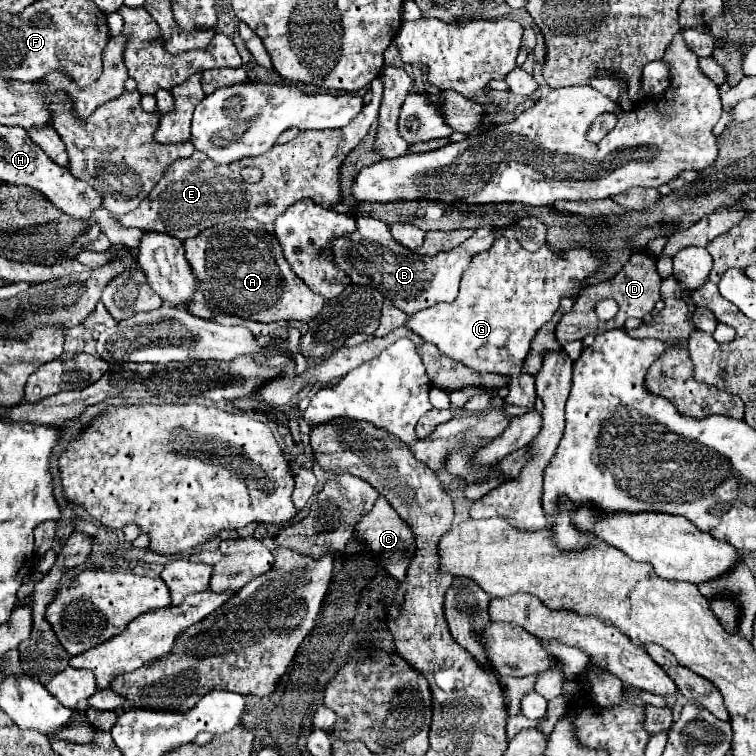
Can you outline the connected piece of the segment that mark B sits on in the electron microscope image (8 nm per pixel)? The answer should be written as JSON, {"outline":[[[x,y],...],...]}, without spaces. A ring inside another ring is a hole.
{"outline":[[[360,217],[358,233],[334,241],[334,261],[338,261],[340,269],[346,269],[356,285],[378,287],[384,297],[396,299],[394,305],[410,315],[436,303],[452,303],[458,297],[462,269],[470,265],[470,257],[474,253],[480,253],[480,249],[488,249],[498,237],[502,237],[500,227],[482,227],[476,229],[474,235],[462,245],[446,253],[438,253],[436,257],[420,257],[410,249],[400,247],[386,223],[370,217]]]}

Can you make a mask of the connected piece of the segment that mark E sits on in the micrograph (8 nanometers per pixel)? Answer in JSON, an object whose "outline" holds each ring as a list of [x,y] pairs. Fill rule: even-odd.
{"outline":[[[372,81],[372,101],[342,129],[326,131],[300,131],[292,141],[284,145],[274,145],[270,151],[258,157],[244,157],[230,165],[218,165],[208,159],[202,151],[194,151],[192,157],[176,161],[166,169],[162,181],[150,191],[150,195],[138,205],[138,209],[114,217],[124,227],[138,227],[156,233],[174,235],[180,241],[196,237],[202,229],[252,217],[264,225],[272,225],[278,215],[282,215],[290,205],[302,199],[314,199],[324,209],[342,203],[340,193],[340,167],[346,155],[364,139],[370,125],[378,119],[378,109],[382,101],[382,83]],[[242,165],[258,165],[264,175],[262,181],[248,185],[240,177]]]}

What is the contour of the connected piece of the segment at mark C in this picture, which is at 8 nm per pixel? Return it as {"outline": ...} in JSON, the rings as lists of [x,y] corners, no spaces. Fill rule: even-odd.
{"outline":[[[378,497],[372,511],[366,513],[360,523],[356,525],[356,535],[368,545],[368,551],[382,563],[382,567],[392,575],[396,577],[398,581],[404,581],[406,579],[406,571],[408,571],[408,565],[410,561],[414,559],[414,541],[416,541],[416,535],[412,533],[412,527],[406,525],[406,521],[394,511],[394,507],[388,503],[386,497]]]}

